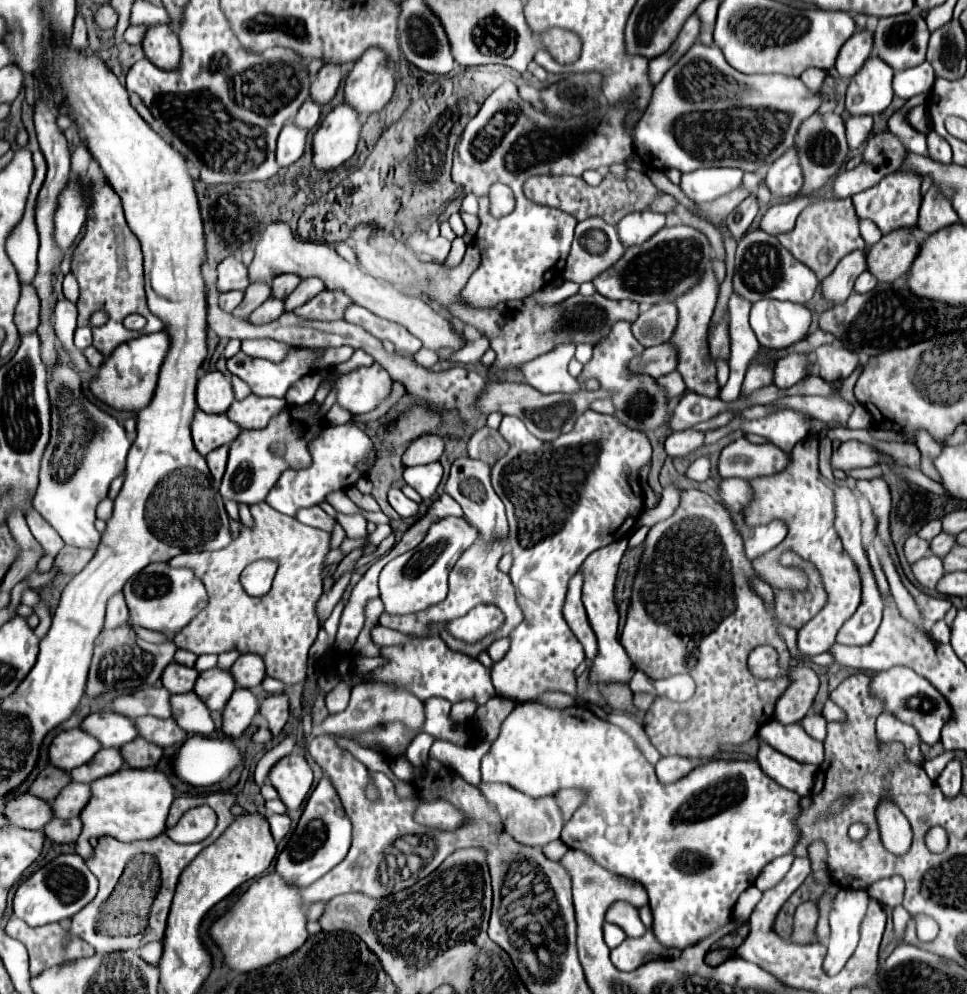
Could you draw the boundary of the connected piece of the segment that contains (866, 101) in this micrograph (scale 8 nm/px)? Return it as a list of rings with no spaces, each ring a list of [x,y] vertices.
[[[871,54],[863,64],[863,68],[853,78],[857,86],[847,88],[845,110],[851,116],[881,114],[893,100],[891,80],[893,70],[875,54]]]

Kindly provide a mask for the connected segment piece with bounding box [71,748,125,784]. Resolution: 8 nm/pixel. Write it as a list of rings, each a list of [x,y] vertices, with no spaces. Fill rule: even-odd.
[[[103,748],[103,750],[99,750],[99,754],[95,754],[95,758],[91,758],[91,762],[71,770],[71,778],[73,778],[73,782],[91,784],[97,778],[109,776],[109,774],[121,770],[123,766],[125,766],[125,760],[123,760],[119,748]]]

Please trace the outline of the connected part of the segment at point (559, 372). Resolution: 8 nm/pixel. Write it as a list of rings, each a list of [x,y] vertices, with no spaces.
[[[563,344],[533,362],[527,362],[521,372],[529,386],[537,388],[539,392],[575,392],[585,390],[579,380],[575,380],[568,372],[568,364],[575,356],[575,344]]]

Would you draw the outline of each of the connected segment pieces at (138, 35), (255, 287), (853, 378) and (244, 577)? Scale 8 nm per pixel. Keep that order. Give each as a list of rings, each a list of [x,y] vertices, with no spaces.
[[[129,26],[129,28],[125,30],[125,40],[127,40],[129,44],[141,44],[143,34],[145,34],[145,26]]]
[[[255,282],[245,290],[245,298],[233,312],[237,316],[249,316],[257,306],[261,306],[271,296],[271,282]]]
[[[859,364],[859,366],[856,368],[856,370],[849,376],[849,378],[845,378],[843,380],[843,386],[841,386],[841,394],[843,394],[843,398],[847,400],[847,402],[854,402],[855,396],[853,388],[860,376],[860,374],[863,371],[863,364]]]
[[[258,560],[247,566],[241,574],[241,586],[249,596],[265,596],[271,590],[278,568],[274,560]]]

